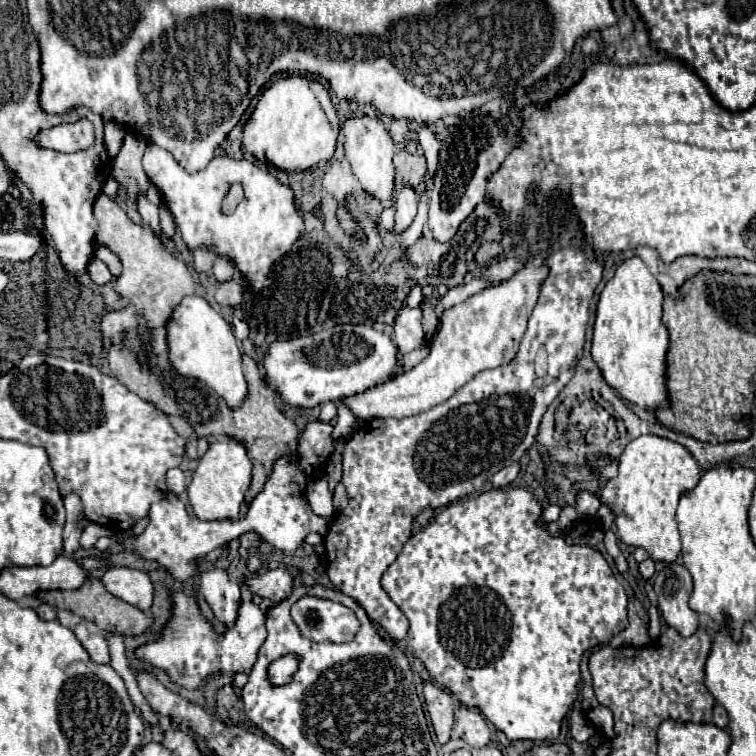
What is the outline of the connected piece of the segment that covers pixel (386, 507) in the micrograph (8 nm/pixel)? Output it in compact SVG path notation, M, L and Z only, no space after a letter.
M560 248L548 256L550 274L540 290L538 304L528 320L528 328L520 342L516 358L508 366L486 370L484 380L464 384L448 402L408 418L378 418L364 422L362 428L344 446L342 482L348 492L348 506L332 516L324 536L328 576L332 586L362 602L368 618L382 626L392 638L402 640L408 634L408 620L380 586L380 576L396 560L402 546L410 538L412 522L424 508L442 508L460 496L474 494L500 468L520 460L534 444L540 420L548 404L570 382L576 362L582 354L584 332L588 324L588 306L596 286L602 280L604 260L588 258L580 248Z

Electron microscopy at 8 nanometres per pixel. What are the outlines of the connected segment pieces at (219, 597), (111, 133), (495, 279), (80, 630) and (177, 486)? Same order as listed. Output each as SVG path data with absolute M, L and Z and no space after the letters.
M214 568L202 572L200 592L222 626L228 628L232 626L232 622L236 622L236 614L240 606L240 586L232 582L224 570Z
M106 122L104 124L104 144L106 144L106 150L110 152L110 156L114 158L124 142L124 136L126 136L126 130L116 124L116 122Z
M506 258L506 260L502 260L502 262L490 264L490 266L484 270L482 276L492 278L492 284L498 284L498 282L502 282L502 280L512 278L512 276L516 274L516 270L520 270L520 268L522 268L522 262L518 262L516 258Z
M78 624L74 628L74 634L96 664L110 664L108 642L106 642L106 636L102 632L90 630L90 626L86 626L86 624Z
M180 468L168 470L168 474L166 474L166 486L168 486L168 492L182 494L186 490L186 476L184 476L184 472Z

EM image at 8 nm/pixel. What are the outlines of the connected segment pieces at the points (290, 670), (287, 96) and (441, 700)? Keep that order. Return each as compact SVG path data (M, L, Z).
M288 654L284 658L278 658L276 662L272 662L272 666L268 666L268 680L274 686L282 686L292 682L292 674L296 674L300 664L300 658L296 658L296 654Z
M288 76L276 84L272 84L268 90L258 100L256 110L252 112L250 120L244 126L244 148L260 162L270 162L276 168L294 174L294 172L304 172L320 162L330 162L336 150L336 138L340 132L340 120L336 114L336 108L332 104L332 98L328 90L318 82L310 80L304 76Z
M432 682L424 684L424 698L426 698L426 708L430 714L436 738L440 744L446 744L450 740L450 730L454 720L454 700L446 690L438 688Z

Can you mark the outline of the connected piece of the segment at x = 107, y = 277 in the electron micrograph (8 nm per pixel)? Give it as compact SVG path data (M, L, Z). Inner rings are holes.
M96 256L88 264L88 276L98 286L104 286L104 284L108 284L108 282L114 280L114 276L108 270L108 266L104 266L104 262L100 262Z

